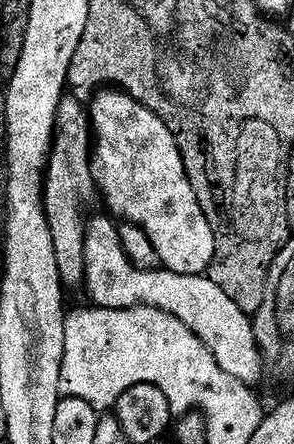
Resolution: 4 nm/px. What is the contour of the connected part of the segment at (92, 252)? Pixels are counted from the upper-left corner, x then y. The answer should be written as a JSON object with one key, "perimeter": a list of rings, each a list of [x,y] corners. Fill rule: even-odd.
{"perimeter":[[[102,213],[96,217],[88,218],[87,232],[85,233],[85,292],[92,304],[105,309],[129,309],[130,307],[156,307],[173,317],[177,317],[187,328],[189,328],[198,339],[204,343],[213,353],[217,365],[229,373],[229,377],[237,377],[237,381],[248,385],[255,385],[259,378],[264,378],[265,368],[263,366],[263,355],[259,352],[259,346],[255,340],[255,324],[252,316],[248,312],[242,311],[226,295],[222,289],[217,289],[213,281],[206,274],[202,275],[182,275],[173,273],[166,269],[156,269],[147,271],[143,267],[134,267],[121,245],[119,227],[116,220],[110,214]]]}

